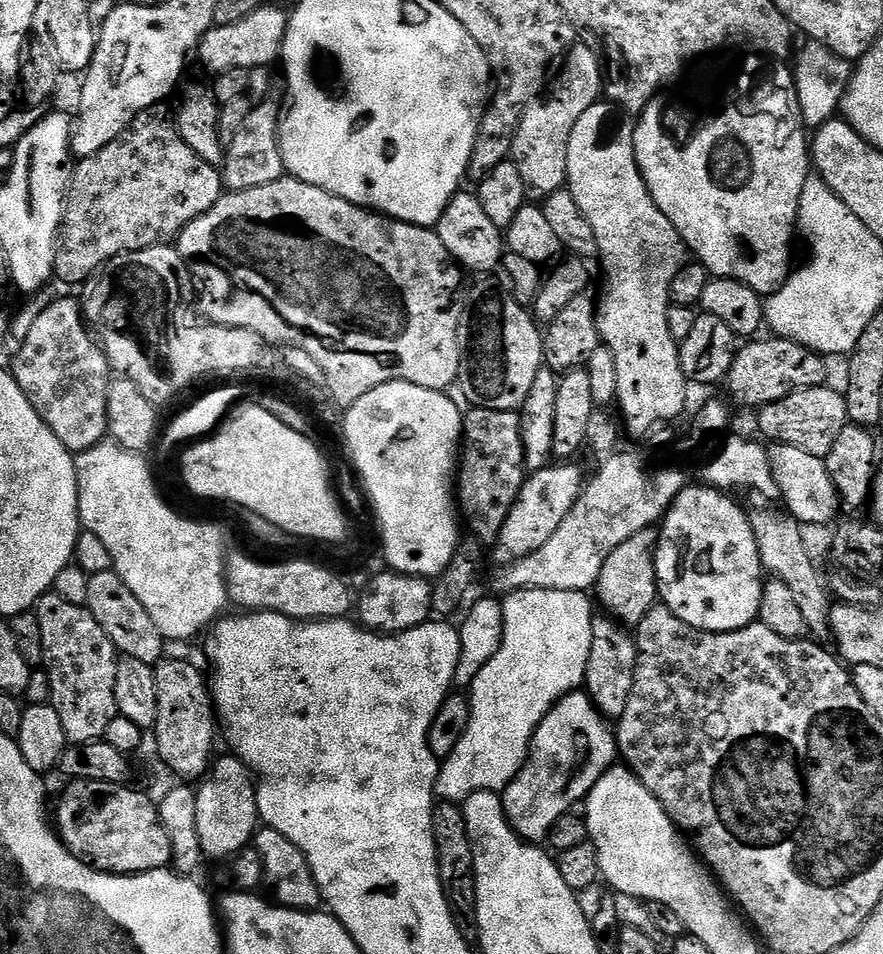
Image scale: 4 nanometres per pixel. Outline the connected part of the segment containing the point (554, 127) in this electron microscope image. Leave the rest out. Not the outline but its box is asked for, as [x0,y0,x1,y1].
[510,42,602,198]

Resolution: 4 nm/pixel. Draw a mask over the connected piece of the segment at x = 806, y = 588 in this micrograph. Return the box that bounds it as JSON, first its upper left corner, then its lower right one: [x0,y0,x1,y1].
[750,506,830,637]

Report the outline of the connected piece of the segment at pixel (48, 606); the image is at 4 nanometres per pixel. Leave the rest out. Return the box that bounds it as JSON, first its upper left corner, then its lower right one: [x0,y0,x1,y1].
[34,590,118,745]

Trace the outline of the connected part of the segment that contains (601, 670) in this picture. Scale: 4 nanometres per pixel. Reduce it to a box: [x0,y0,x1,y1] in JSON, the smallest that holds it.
[583,618,638,718]

